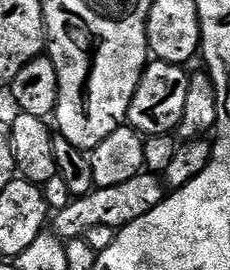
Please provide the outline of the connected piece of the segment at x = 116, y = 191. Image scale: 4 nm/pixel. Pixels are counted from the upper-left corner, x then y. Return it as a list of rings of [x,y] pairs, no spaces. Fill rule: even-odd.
[[[142,171],[135,175],[135,179],[126,179],[115,187],[93,188],[89,194],[74,197],[72,203],[63,207],[63,211],[55,214],[51,221],[51,229],[66,243],[84,238],[86,233],[95,227],[111,227],[119,230],[135,223],[135,219],[143,219],[147,211],[155,211],[159,203],[163,203],[167,196],[167,186],[158,174]]]

